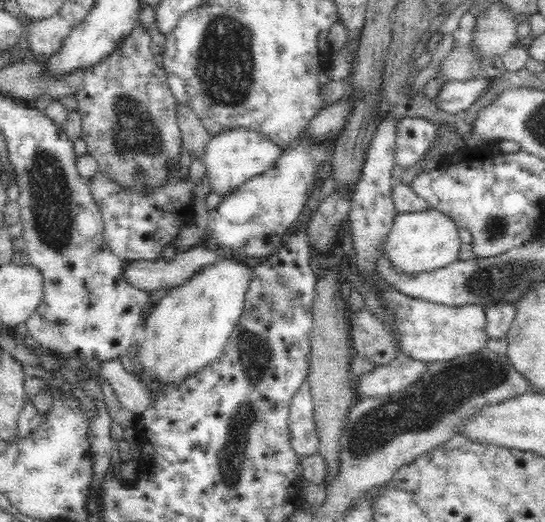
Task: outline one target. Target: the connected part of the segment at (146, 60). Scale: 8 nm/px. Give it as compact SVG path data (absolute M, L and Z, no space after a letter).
M137 26L119 43L114 53L84 69L83 88L76 92L76 111L81 115L82 133L87 153L97 160L97 173L110 178L127 192L153 194L171 179L181 162L182 134L178 126L178 102L173 98L167 71L158 66L150 49L147 28Z

